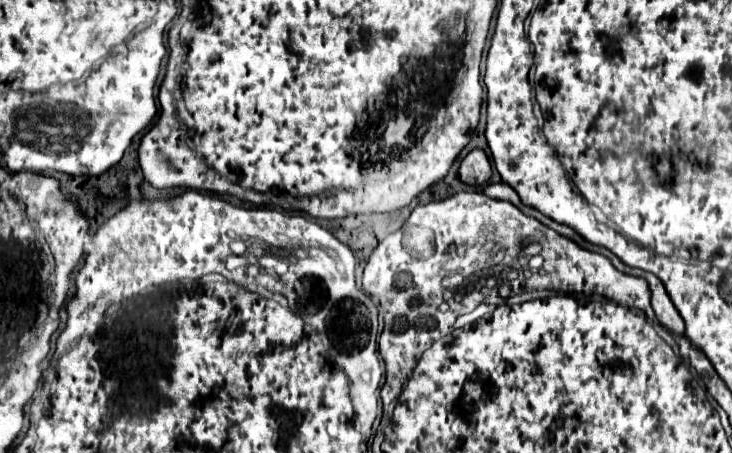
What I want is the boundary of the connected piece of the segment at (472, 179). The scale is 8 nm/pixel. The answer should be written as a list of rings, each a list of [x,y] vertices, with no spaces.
[[[481,148],[471,150],[461,160],[459,178],[461,178],[461,182],[471,184],[471,186],[483,186],[483,188],[487,186],[487,182],[491,178],[491,164],[489,164],[487,154]]]

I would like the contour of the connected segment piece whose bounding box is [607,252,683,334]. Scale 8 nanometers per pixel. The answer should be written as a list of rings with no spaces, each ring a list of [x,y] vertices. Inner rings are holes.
[[[609,252],[607,258],[611,260],[611,264],[613,264],[617,270],[621,270],[621,272],[625,272],[625,274],[631,274],[631,276],[645,278],[645,280],[649,282],[649,286],[651,286],[651,306],[653,306],[659,322],[661,322],[665,328],[669,328],[671,332],[683,334],[683,318],[679,316],[677,308],[673,306],[671,298],[667,296],[663,282],[661,282],[655,274],[651,274],[651,272],[643,272],[643,270],[639,270],[639,268],[631,268],[631,266],[623,264],[613,252]]]

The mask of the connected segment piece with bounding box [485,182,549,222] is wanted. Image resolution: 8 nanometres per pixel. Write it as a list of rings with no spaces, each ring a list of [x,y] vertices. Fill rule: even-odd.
[[[505,182],[489,184],[489,186],[485,188],[485,194],[487,194],[489,198],[495,198],[495,200],[507,200],[507,202],[515,204],[515,206],[517,206],[521,212],[525,212],[527,216],[533,216],[533,218],[537,218],[537,220],[541,220],[541,222],[549,222],[541,212],[537,212],[537,210],[531,208],[531,206],[525,206],[525,204],[521,202],[519,194],[517,194],[509,184],[505,184]]]

